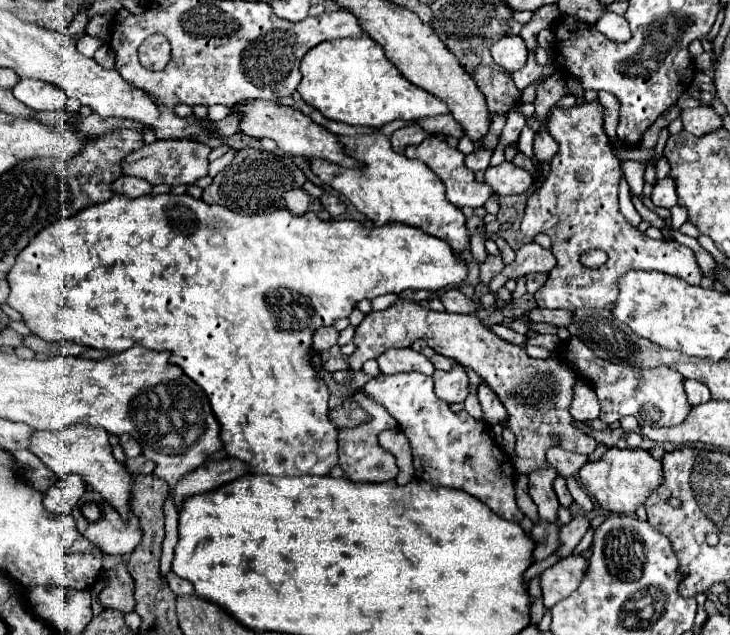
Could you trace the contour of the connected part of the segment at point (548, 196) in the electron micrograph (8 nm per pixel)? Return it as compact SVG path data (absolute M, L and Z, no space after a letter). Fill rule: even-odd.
M596 99L574 107L556 107L550 111L546 129L558 141L560 149L550 163L548 179L528 199L522 221L524 235L550 235L552 253L558 259L556 267L548 273L548 281L534 295L538 307L568 311L582 307L606 309L616 301L616 281L630 269L656 269L676 275L690 285L700 285L704 275L692 249L676 241L654 241L632 227L620 213L618 185L622 167L604 131L604 105ZM592 249L608 255L608 267L590 269L580 263L580 257Z

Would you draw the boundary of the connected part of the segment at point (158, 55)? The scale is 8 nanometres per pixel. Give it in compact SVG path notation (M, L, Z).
M152 35L140 45L140 63L150 71L160 71L168 65L170 47L162 35Z

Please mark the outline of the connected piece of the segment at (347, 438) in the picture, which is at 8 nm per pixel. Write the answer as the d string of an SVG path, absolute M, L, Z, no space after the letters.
M356 389L350 397L352 397L352 403L360 405L370 415L370 421L360 423L358 427L340 429L340 433L338 433L338 455L340 455L340 467L342 467L342 471L352 481L382 483L382 481L396 479L396 475L398 475L396 457L392 453L384 451L380 447L380 443L378 443L378 437L376 437L384 429L394 429L396 427L396 421L392 419L392 415L388 415L388 411L378 401L374 401L370 395L364 395L362 389Z

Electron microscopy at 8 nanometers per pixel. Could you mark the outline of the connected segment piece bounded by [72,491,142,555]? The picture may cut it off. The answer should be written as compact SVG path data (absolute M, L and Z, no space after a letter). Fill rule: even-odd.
M86 491L76 507L72 509L72 517L78 525L78 531L96 547L102 549L102 553L110 555L128 555L134 551L134 547L142 539L142 531L138 525L136 515L130 517L130 523L124 523L122 517L118 515L116 509L112 509L108 503L100 499L100 495ZM84 503L96 503L100 507L100 519L90 523L82 515L82 505Z

